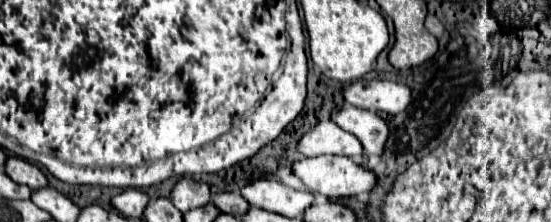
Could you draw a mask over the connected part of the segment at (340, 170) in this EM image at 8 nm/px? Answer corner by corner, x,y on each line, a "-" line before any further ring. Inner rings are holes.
314,156
314,158
300,158
292,166
294,174
310,188
312,192
324,194
328,198
340,198
340,196
358,196
368,194
376,188
378,178
372,170
366,170
364,166
356,164
350,156

